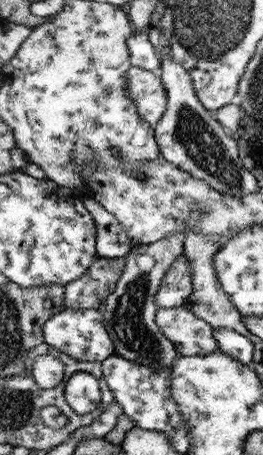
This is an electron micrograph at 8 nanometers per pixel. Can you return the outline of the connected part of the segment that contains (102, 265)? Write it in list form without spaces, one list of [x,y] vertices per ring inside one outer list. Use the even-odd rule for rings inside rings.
[[[126,256],[96,259],[94,265],[76,281],[67,283],[67,309],[101,309],[103,299],[113,293],[123,274]]]

